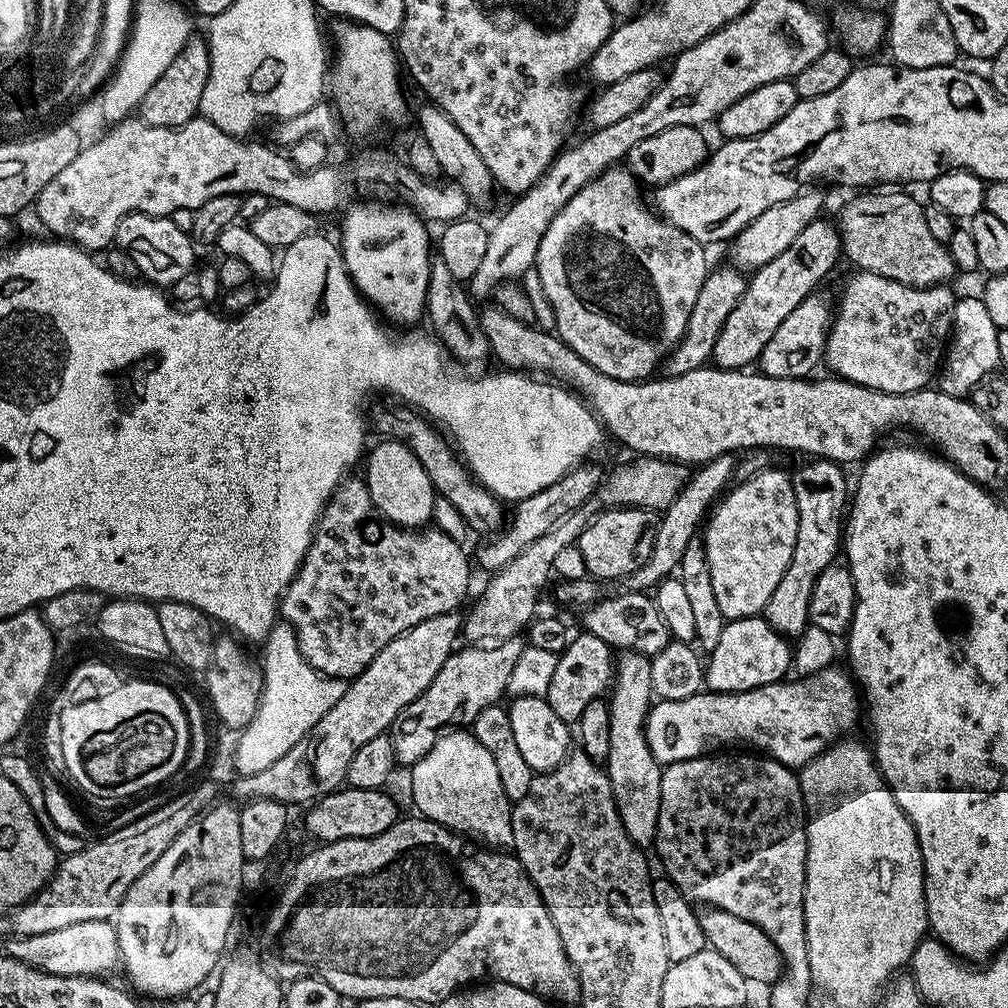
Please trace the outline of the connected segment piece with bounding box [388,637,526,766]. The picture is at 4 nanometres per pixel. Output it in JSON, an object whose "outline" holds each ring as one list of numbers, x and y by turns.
{"outline":[[512,637,495,646,464,646,462,650,453,651,432,684,393,721,388,735,392,739,397,763,402,766,416,764,439,739,439,731,449,726,471,725,483,709,499,703,500,696,507,693,510,676,525,647,521,637]]}

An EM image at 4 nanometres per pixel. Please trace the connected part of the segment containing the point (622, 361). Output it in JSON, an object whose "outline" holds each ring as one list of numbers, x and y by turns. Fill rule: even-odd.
{"outline":[[613,166,605,169,595,180,588,181,584,188,578,190,572,198,562,206,554,218,546,226,546,232,540,238,536,263,534,265,535,275,540,275,540,288,544,291,544,296,548,299,548,304,552,307,552,316,556,319,555,335,559,336,564,343,568,344,577,352,583,360,590,362,602,374,610,378,619,380,645,381,653,375,656,367,665,363,666,357,672,353,672,349,680,343,684,336,684,331,690,318,690,310,694,310,694,302,698,302,698,294,702,290,702,282,708,277,710,263,705,245,698,243,690,234,686,234,680,228,665,220,663,216,657,214,651,207,644,205,644,200,640,197,641,185,631,174,627,167]]}

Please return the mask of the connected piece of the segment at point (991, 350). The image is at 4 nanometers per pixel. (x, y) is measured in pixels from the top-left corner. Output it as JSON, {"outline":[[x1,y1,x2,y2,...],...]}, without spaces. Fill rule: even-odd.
{"outline":[[961,295,956,302,952,319,952,334,946,345,942,367,938,372,939,391,951,396,967,397,1000,367,998,329,990,318,983,299,979,295]]}

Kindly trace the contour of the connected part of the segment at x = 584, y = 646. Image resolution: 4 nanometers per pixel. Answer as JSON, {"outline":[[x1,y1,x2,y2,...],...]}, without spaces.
{"outline":[[581,631,579,635,573,635,569,639,568,647,559,653,557,666,554,674,551,675,546,695,550,710,554,710,554,714,558,714,558,718,569,722,579,721,582,710,586,710,586,706,590,706,590,702,601,699,614,680,612,645,602,642,602,638,586,631]]}

